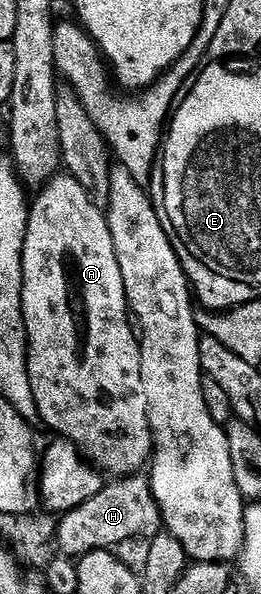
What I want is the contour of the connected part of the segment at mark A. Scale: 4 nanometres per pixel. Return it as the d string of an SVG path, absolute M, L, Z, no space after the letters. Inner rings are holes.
M58 173L45 184L44 187L40 188L36 192L37 200L34 198L32 200L31 206L29 208L29 224L27 225L27 233L25 234L25 244L23 245L23 257L21 258L21 264L23 265L23 289L21 290L21 312L23 313L23 322L25 322L25 341L27 344L27 354L29 356L29 381L31 383L31 393L33 394L33 406L35 408L36 414L41 415L41 419L50 427L54 432L54 436L60 437L62 439L67 439L69 442L77 446L78 452L84 455L94 467L100 469L102 472L108 473L113 477L124 477L131 475L142 470L141 467L150 462L151 459L151 436L149 433L149 418L145 413L145 395L141 391L141 344L135 338L134 328L131 326L131 312L129 309L129 302L125 296L125 286L123 285L123 273L119 269L119 257L115 257L115 241L111 241L111 229L109 228L109 220L107 218L106 212L102 210L100 206L95 202L93 196L89 194L87 189L83 187L73 177L68 173Z

